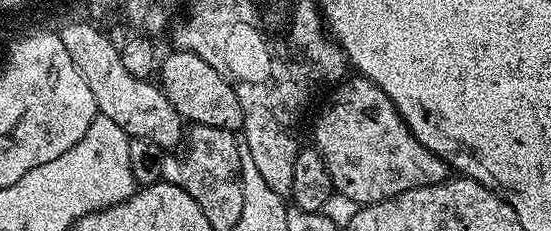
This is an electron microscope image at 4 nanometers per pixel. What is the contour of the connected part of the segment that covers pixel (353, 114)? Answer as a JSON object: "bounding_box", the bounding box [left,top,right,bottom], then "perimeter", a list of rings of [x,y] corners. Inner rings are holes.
{"bounding_box":[313,78,449,205],"perimeter":[[[354,78],[340,82],[330,92],[331,100],[324,105],[323,112],[315,119],[313,147],[322,157],[323,164],[327,166],[332,188],[345,197],[352,198],[356,203],[366,205],[392,199],[409,189],[421,189],[445,182],[449,177],[447,164],[438,159],[432,151],[425,149],[425,145],[421,145],[417,137],[413,137],[413,133],[407,128],[387,94],[369,79]]]}

